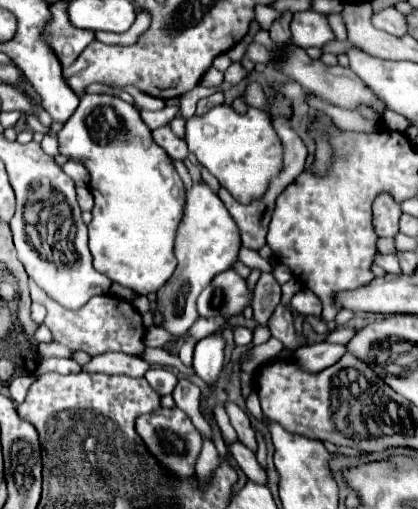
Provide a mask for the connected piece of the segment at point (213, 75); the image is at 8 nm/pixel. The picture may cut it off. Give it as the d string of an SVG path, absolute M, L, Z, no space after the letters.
M210 68L208 70L208 74L202 78L202 86L212 86L212 88L216 88L216 86L220 86L224 82L224 74L222 72L218 72L216 68Z

